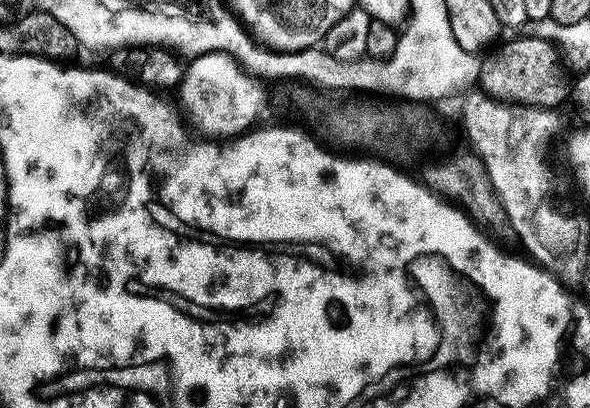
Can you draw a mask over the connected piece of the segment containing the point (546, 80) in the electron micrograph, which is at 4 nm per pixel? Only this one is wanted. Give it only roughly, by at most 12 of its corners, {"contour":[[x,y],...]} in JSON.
{"contour":[[516,38],[481,61],[479,89],[505,104],[560,108],[561,51]]}

